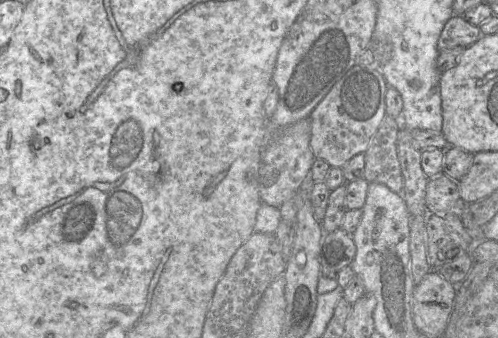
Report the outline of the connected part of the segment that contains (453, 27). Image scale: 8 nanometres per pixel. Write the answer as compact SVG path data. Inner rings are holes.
M453 15L445 24L438 39L439 52L458 46L468 47L481 37L479 26L472 25L462 15Z

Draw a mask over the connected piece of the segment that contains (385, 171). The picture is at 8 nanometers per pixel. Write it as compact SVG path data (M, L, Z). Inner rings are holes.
M387 114L383 118L365 152L363 178L369 183L384 184L391 191L402 195L403 176L397 151L401 126L401 119Z

